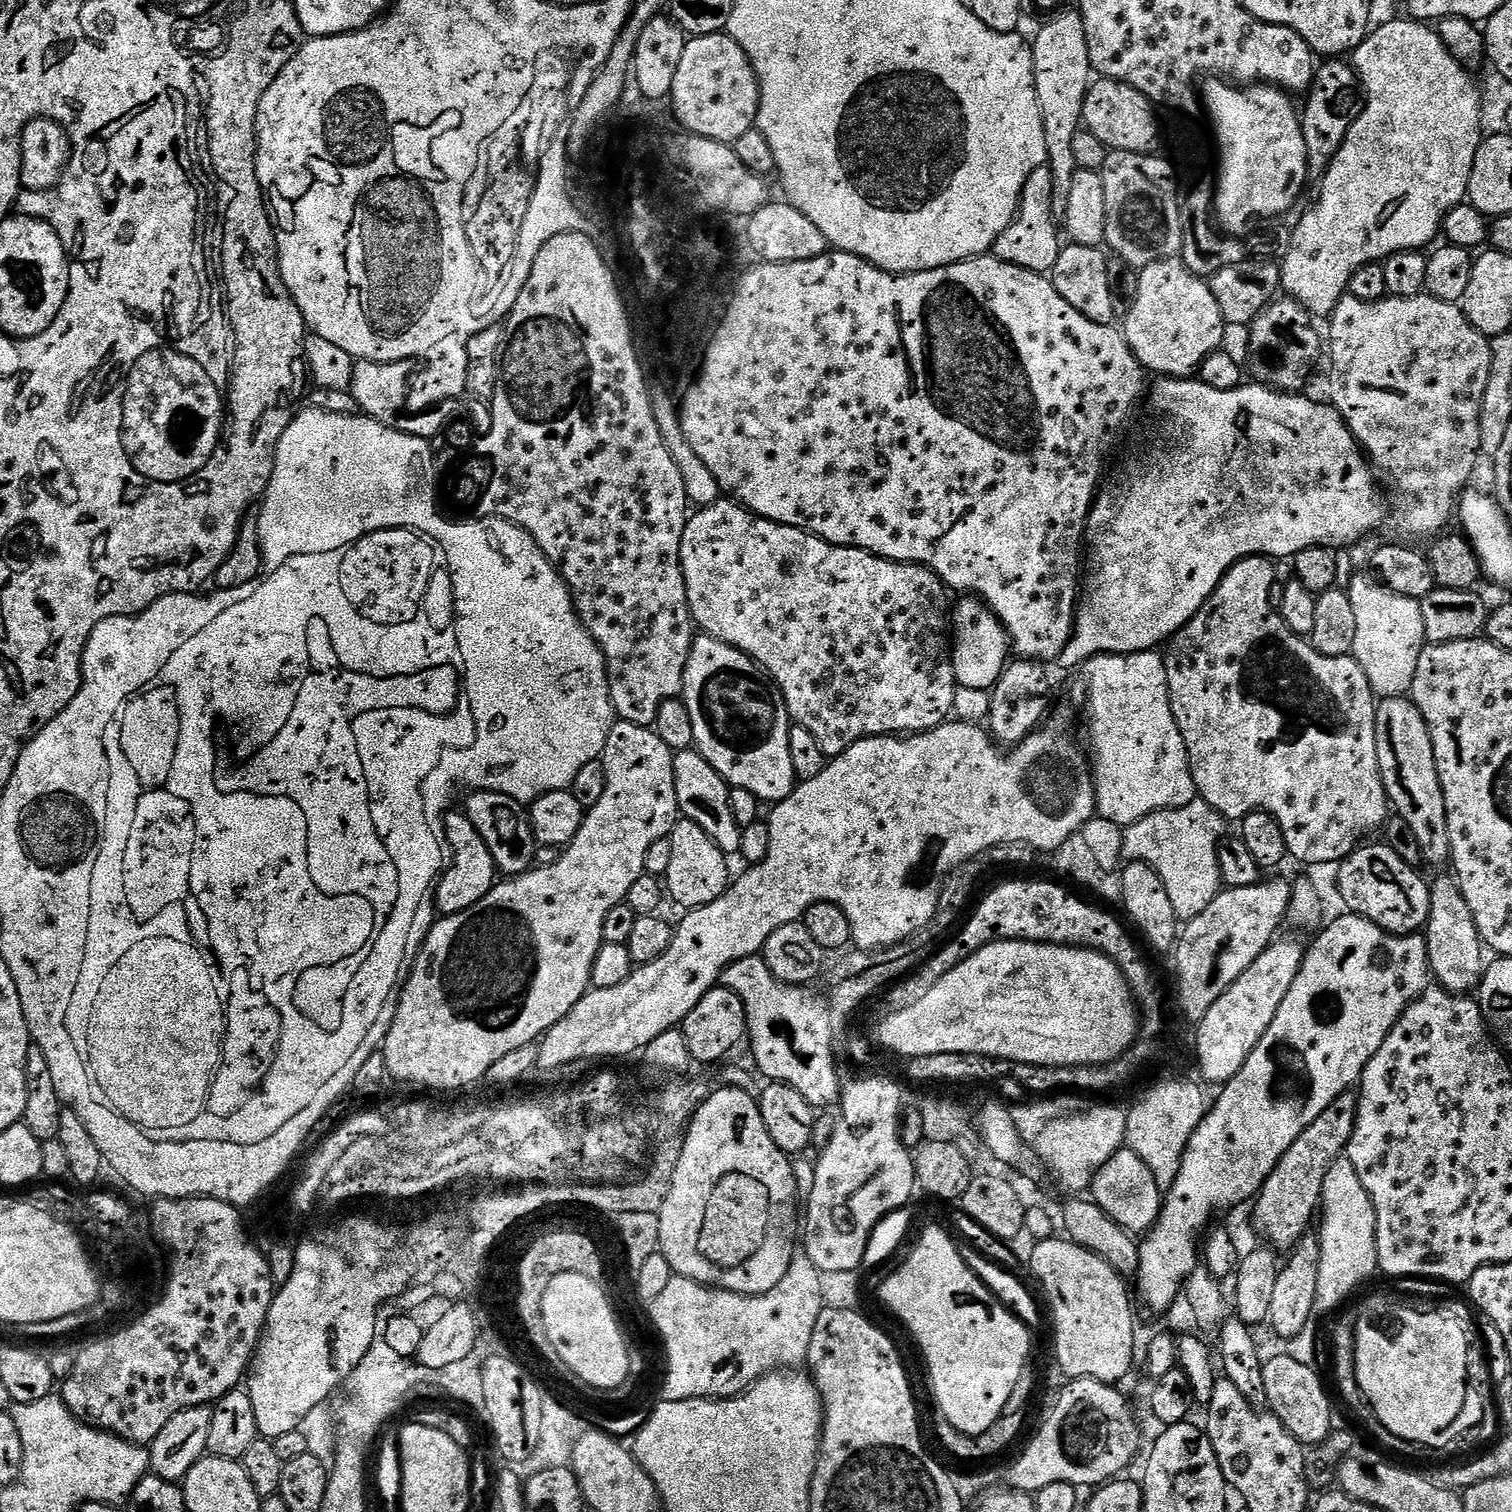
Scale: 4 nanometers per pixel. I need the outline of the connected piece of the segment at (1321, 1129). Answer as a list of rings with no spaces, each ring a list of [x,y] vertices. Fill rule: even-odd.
[[[1345,1094],[1338,1097],[1282,1154],[1278,1166],[1266,1178],[1260,1191],[1254,1197],[1252,1220],[1255,1231],[1261,1237],[1265,1236],[1267,1243],[1273,1249],[1291,1250],[1300,1242],[1300,1237],[1309,1231],[1308,1223],[1312,1215],[1317,1215],[1322,1198],[1322,1186],[1326,1182],[1326,1174],[1336,1160],[1341,1159],[1348,1151],[1348,1143],[1354,1134],[1356,1125],[1357,1097]]]

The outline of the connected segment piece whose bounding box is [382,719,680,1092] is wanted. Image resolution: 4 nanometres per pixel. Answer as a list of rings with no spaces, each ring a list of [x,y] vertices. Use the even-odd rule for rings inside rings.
[[[617,719],[610,730],[610,738],[606,742],[602,757],[606,770],[606,790],[600,801],[593,808],[587,809],[578,834],[572,839],[572,843],[557,855],[561,856],[549,868],[536,866],[523,872],[521,876],[505,879],[503,881],[505,884],[497,883],[476,905],[462,910],[461,913],[454,913],[453,916],[441,915],[433,923],[416,952],[418,953],[416,961],[414,961],[415,956],[411,961],[410,971],[399,989],[398,999],[394,1004],[395,1016],[386,1028],[388,1033],[384,1036],[382,1051],[389,1077],[393,1081],[401,1080],[404,1084],[417,1084],[420,1088],[437,1088],[440,1092],[448,1092],[451,1088],[468,1088],[471,1084],[478,1083],[480,1079],[483,1081],[490,1066],[494,1066],[498,1058],[510,1054],[510,1050],[518,1050],[518,1046],[537,1043],[545,1032],[550,1031],[558,1022],[562,1022],[562,1018],[566,1018],[570,1010],[574,1010],[574,1006],[583,998],[585,992],[589,991],[592,983],[592,967],[600,947],[605,943],[606,914],[610,914],[614,906],[625,903],[630,894],[630,886],[634,886],[634,882],[638,882],[638,878],[645,875],[644,863],[650,846],[654,846],[654,842],[659,840],[669,839],[673,828],[676,827],[680,807],[676,797],[673,755],[674,751],[662,740],[657,731]]]

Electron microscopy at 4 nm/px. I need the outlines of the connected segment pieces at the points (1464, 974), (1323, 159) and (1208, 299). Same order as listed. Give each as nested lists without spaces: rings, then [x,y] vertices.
[[[1451,875],[1440,876],[1430,884],[1430,914],[1426,925],[1426,939],[1428,942],[1428,966],[1435,983],[1455,996],[1472,994],[1480,987],[1480,980],[1484,977],[1486,959],[1486,945],[1480,939],[1478,926],[1474,926],[1474,914],[1470,914],[1470,906],[1466,906],[1466,898],[1462,898],[1460,886]]]
[[[1328,58],[1317,67],[1316,77],[1306,93],[1300,125],[1306,138],[1306,154],[1308,155],[1308,175],[1319,178],[1324,175],[1328,163],[1336,156],[1350,130],[1350,126],[1360,117],[1362,107],[1362,89],[1360,77],[1351,63],[1340,58]]]
[[[1179,259],[1159,260],[1150,266],[1139,269],[1137,296],[1130,301],[1132,309],[1122,323],[1126,342],[1132,348],[1142,367],[1149,373],[1157,372],[1160,378],[1188,378],[1212,352],[1221,351],[1226,325],[1222,310],[1214,299],[1209,281],[1195,276]]]

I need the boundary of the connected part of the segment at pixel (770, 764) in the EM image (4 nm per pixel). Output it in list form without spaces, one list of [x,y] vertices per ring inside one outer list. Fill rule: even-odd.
[[[697,635],[692,641],[690,658],[684,675],[682,701],[688,707],[693,722],[695,751],[718,770],[718,774],[732,788],[750,790],[761,802],[784,800],[798,783],[794,770],[794,758],[790,754],[790,734],[794,721],[788,715],[788,707],[779,686],[772,681],[756,661],[734,646],[714,639],[713,636]]]

